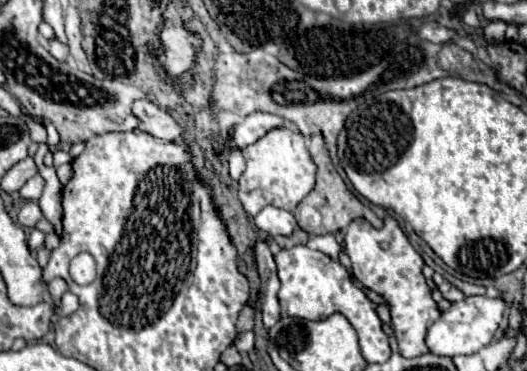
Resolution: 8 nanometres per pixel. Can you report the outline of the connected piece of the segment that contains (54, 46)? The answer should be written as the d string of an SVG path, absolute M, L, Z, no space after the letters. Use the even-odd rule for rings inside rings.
M57 39L49 41L49 43L47 43L47 47L49 47L49 53L51 53L55 59L59 59L59 61L65 61L65 59L67 59L67 55L69 55L69 49L67 49L67 45L59 43Z

